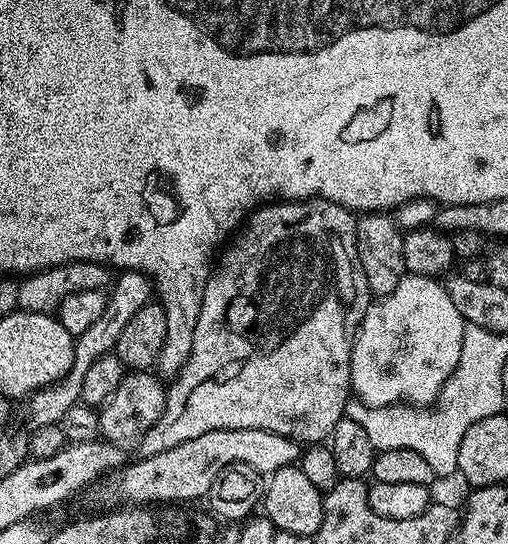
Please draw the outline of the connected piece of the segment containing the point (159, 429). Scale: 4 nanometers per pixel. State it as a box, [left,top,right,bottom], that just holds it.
[137,197,373,458]

